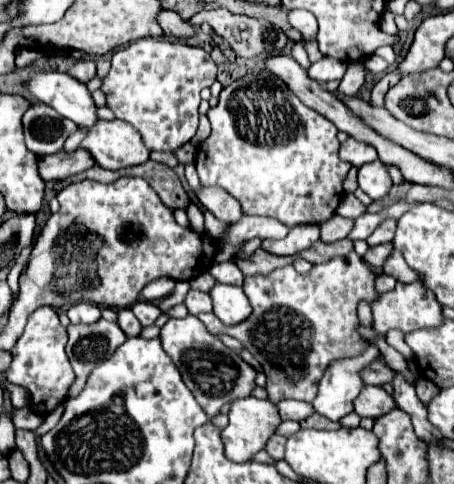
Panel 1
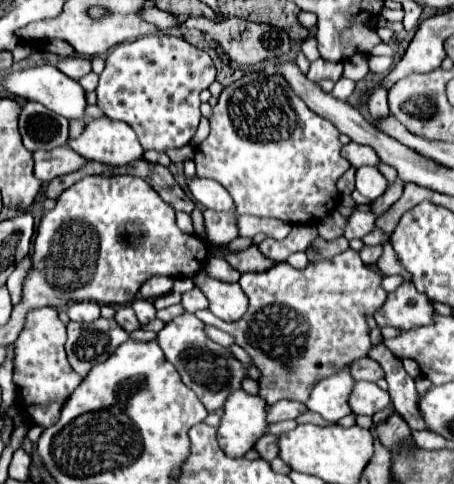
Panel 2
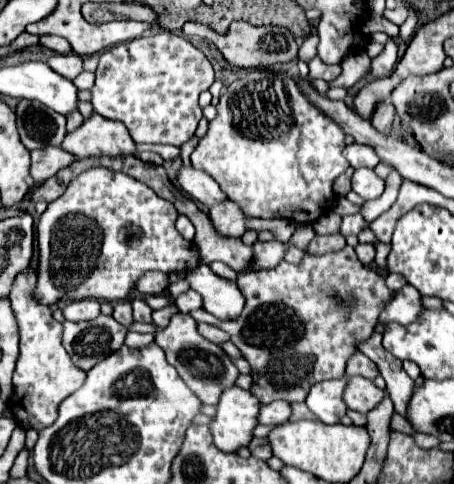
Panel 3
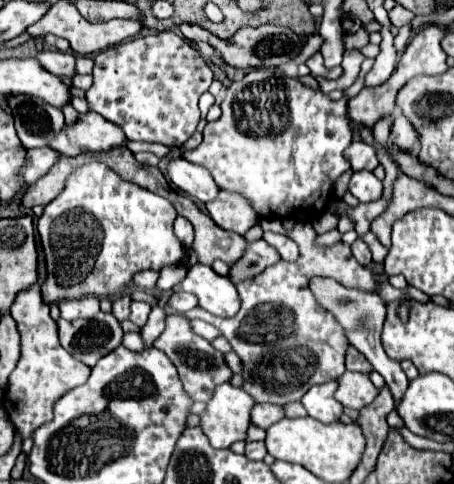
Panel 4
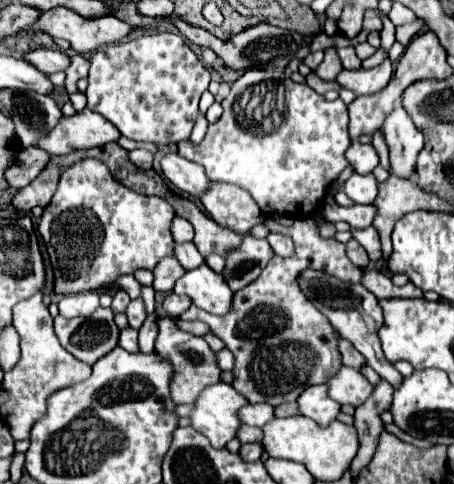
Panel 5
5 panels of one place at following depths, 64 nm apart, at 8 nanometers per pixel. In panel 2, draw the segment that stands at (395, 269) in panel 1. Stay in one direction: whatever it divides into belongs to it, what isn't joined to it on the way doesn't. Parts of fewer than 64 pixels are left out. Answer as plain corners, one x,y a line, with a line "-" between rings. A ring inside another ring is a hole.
384,242
382,244
382,256
378,260
378,268
380,268
382,274
402,274
404,280
410,280
410,274
400,268
400,264
396,260
396,254
394,254
390,242

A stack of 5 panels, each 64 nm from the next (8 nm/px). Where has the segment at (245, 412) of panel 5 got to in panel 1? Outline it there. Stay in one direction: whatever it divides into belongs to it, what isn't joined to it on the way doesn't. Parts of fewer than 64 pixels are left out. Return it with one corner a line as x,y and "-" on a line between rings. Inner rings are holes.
282,400
276,404
278,414
282,420
304,420
310,414
314,414
314,408
308,402
296,402
296,400

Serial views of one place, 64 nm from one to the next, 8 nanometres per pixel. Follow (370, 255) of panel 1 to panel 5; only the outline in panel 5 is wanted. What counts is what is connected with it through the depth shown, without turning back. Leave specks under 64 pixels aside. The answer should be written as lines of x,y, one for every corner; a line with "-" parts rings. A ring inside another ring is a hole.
356,240
346,242
346,254
350,256
352,264
354,264
354,266
358,266
358,268
366,268
366,266
370,264
366,250
364,250
364,248
362,248
362,246
360,246

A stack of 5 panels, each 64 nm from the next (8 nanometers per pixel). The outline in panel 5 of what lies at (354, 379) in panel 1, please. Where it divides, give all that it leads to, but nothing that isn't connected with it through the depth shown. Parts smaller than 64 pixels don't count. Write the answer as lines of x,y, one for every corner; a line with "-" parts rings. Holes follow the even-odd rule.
326,384
310,386
298,398
300,414
306,418
312,418
320,426
326,426
332,420
336,420
336,416
340,412
340,404
334,402
332,398
328,398
326,390
328,390

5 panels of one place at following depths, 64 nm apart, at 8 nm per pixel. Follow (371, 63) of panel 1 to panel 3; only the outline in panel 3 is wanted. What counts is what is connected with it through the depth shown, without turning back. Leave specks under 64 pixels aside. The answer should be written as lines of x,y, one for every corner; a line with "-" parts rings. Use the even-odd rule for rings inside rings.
388,38
382,54
378,54
374,60
372,60
372,66
370,66
370,76
374,80
380,80
380,78
386,78
392,74
394,70
394,64
398,60
398,46
392,38

